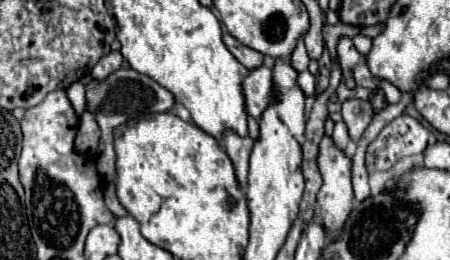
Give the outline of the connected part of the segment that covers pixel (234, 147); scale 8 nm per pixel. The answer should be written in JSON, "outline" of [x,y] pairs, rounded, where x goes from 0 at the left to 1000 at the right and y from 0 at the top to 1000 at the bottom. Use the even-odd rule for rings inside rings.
{"outline":[[[504,496],[496,512],[496,527],[487,535],[487,558],[500,573],[500,588],[509,596],[509,612],[518,619],[531,712],[544,727],[549,658],[553,658],[553,588],[558,588],[558,565],[562,565],[562,535],[553,519],[536,527],[522,504]]]}

